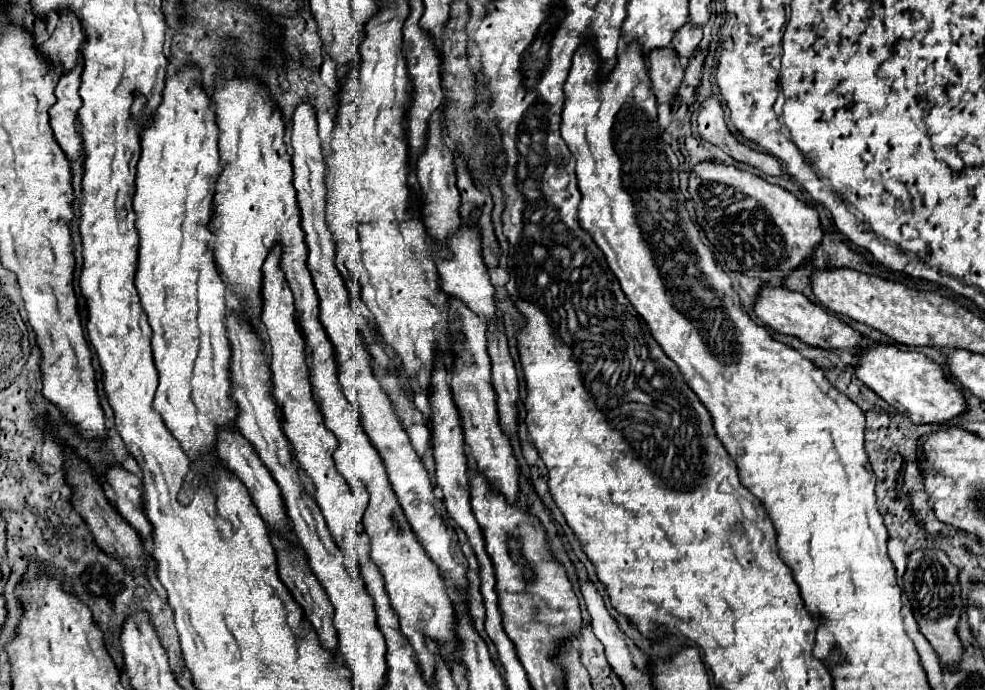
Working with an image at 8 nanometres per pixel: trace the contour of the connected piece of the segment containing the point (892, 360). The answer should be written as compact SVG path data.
M885 344L865 348L859 354L859 366L855 366L855 374L889 406L911 418L915 424L943 424L967 412L967 402L959 388L945 378L945 372L937 362L921 352L903 352Z

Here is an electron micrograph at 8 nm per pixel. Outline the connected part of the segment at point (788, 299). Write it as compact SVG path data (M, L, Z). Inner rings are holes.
M763 286L761 296L755 304L755 314L769 328L777 330L779 334L795 336L801 342L805 342L807 346L823 348L823 350L841 350L841 352L849 352L853 356L863 350L861 334L857 330L853 330L849 324L841 322L835 314L827 312L823 306L809 302L801 292L791 292L791 290L785 290L783 286L781 288L765 288Z

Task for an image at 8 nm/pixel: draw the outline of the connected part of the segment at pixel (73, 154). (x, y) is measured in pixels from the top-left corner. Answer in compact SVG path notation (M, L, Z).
M81 58L75 70L59 78L59 84L55 88L57 102L49 110L55 140L59 142L61 150L67 154L71 162L75 162L81 154L81 134L77 126L77 110L81 108L81 98L77 92L79 76L81 76Z

